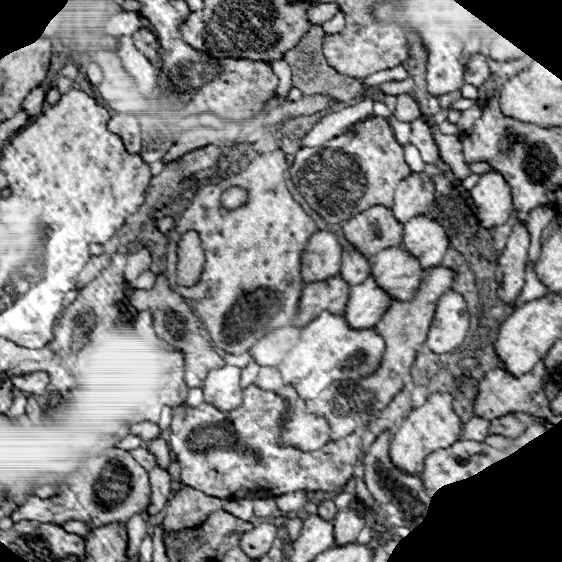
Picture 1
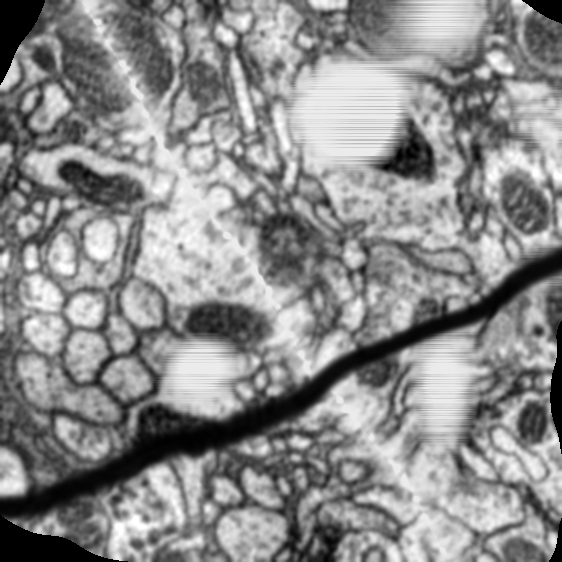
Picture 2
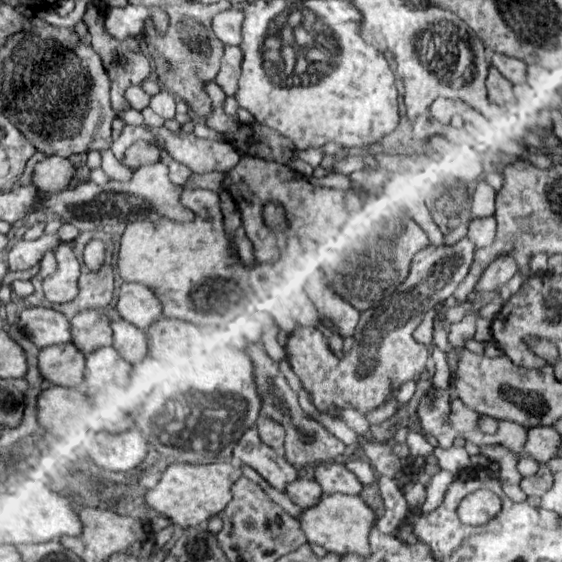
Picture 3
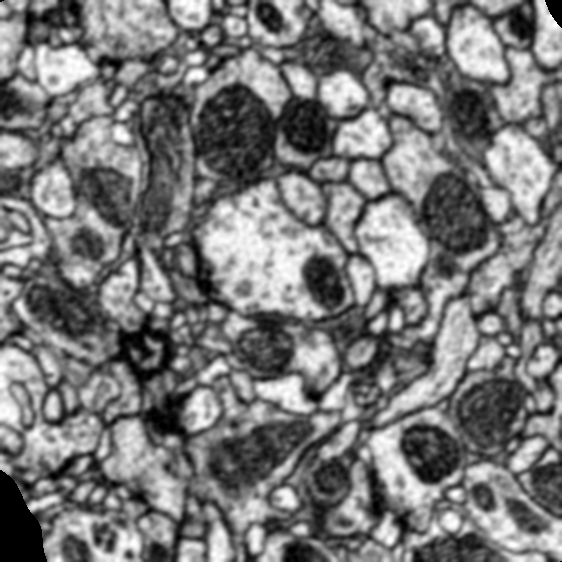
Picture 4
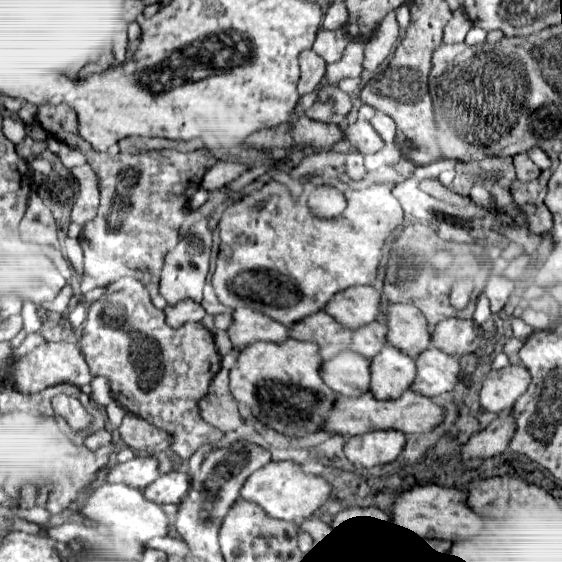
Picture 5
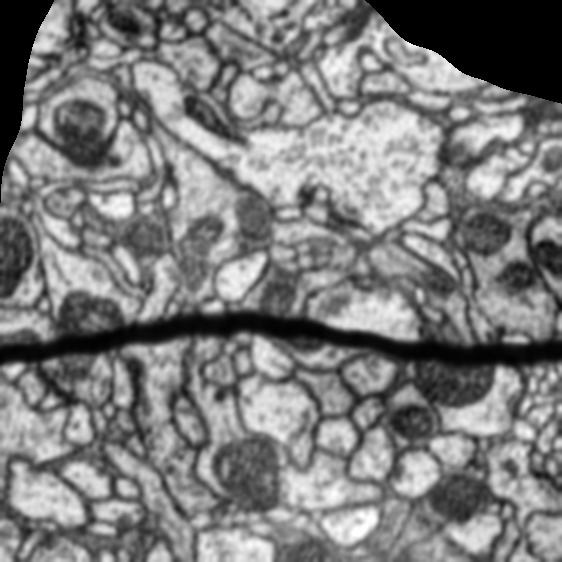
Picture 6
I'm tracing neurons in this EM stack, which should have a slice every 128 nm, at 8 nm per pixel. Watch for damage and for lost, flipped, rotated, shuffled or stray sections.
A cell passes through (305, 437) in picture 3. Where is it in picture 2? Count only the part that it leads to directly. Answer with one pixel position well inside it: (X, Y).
(254, 444)

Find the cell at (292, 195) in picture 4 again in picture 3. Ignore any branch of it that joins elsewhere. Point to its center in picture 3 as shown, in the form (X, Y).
(136, 304)

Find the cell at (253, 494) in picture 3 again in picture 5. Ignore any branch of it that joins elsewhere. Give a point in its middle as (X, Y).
(262, 553)

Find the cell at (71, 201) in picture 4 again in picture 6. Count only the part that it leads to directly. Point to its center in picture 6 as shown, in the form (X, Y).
(552, 243)

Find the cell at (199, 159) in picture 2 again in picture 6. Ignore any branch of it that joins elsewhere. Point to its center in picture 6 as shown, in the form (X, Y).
(433, 253)

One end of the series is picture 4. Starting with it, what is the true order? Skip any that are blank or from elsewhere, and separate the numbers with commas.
4, 6, 1, 5, 2, 3

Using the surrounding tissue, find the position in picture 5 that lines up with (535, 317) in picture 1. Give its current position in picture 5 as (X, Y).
(430, 508)

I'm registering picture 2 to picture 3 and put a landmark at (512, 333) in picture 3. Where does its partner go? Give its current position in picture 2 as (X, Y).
(478, 428)

